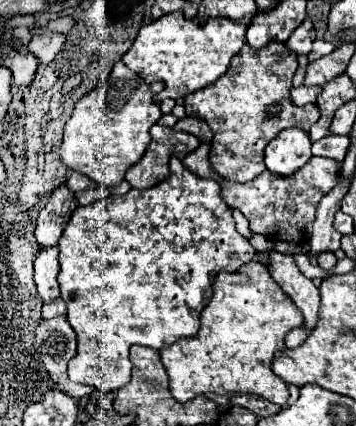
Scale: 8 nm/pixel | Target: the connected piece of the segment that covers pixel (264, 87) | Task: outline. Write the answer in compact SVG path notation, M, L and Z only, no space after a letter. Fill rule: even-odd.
M270 43L260 51L244 45L240 53L234 55L222 79L210 87L204 87L202 91L186 95L186 115L204 119L214 133L208 159L216 175L234 183L246 183L258 177L266 169L264 147L268 141L272 141L280 131L292 127L310 131L310 127L318 121L320 111L316 105L296 107L290 99L292 77L296 69L296 55L284 43ZM276 105L280 111L276 115L268 115L268 111Z

